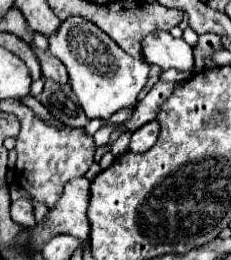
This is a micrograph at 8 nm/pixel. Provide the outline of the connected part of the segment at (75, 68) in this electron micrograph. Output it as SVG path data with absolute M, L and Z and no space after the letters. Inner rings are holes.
M81 18L65 20L61 28L53 36L49 36L49 52L65 64L69 72L69 84L73 92L77 94L83 112L89 118L109 120L119 110L135 108L137 96L149 78L149 64L145 64L145 60L137 60L129 56L95 24ZM103 48L109 48L107 54L115 58L115 68L109 70L107 74L99 72L99 56Z

